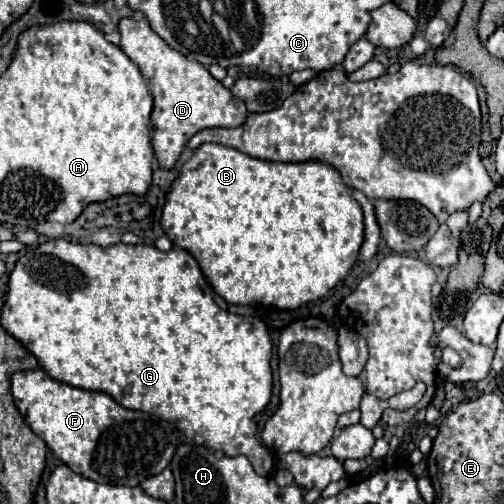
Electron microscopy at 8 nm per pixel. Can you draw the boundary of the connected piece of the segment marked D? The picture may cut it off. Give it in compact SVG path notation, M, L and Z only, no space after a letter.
M124 17L118 23L122 51L140 67L154 97L150 115L152 147L160 167L172 169L188 139L202 129L210 127L240 127L246 121L246 105L234 97L220 81L216 81L204 65L174 51L158 37L146 19Z

